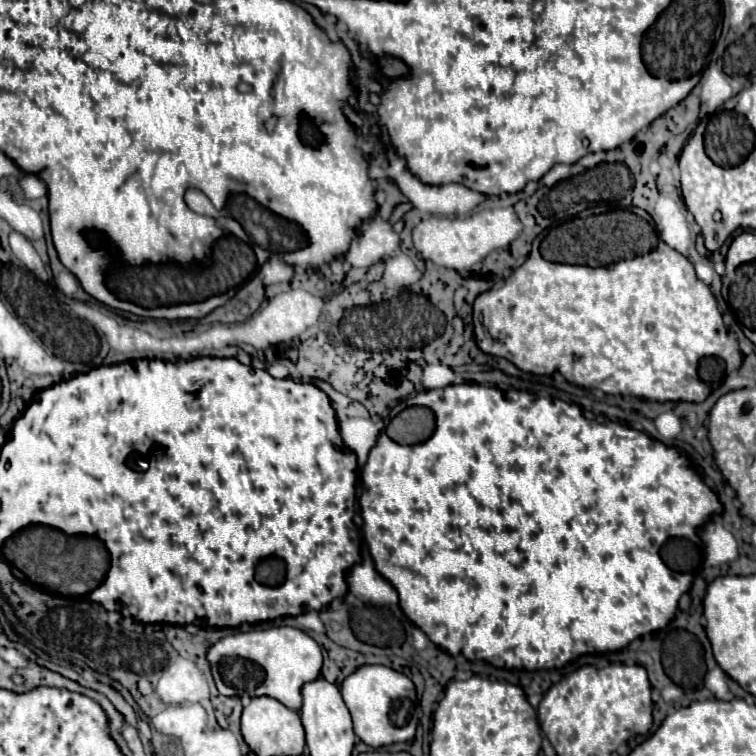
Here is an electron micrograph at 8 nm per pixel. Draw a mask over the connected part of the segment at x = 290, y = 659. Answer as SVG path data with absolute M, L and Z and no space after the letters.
M290 626L226 636L210 646L208 660L212 664L212 676L220 694L240 698L270 696L288 706L290 710L300 710L302 686L316 680L322 670L320 646L306 632Z

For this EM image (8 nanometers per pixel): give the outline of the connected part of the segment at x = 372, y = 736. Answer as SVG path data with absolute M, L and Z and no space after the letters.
M380 664L360 666L354 674L350 674L342 682L340 690L352 714L354 732L364 744L372 748L380 748L396 742L406 742L414 736L420 720L420 704L418 704L416 688L406 674Z

